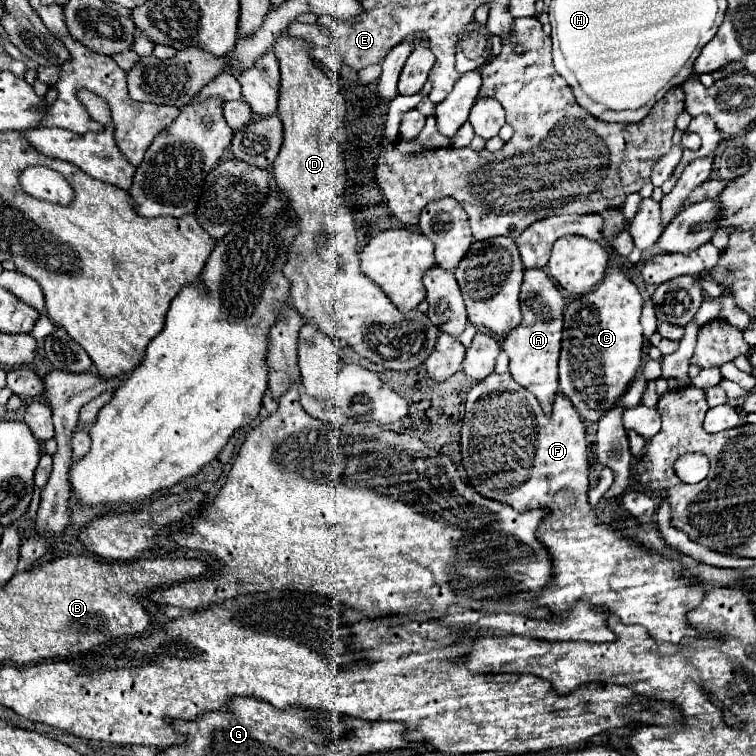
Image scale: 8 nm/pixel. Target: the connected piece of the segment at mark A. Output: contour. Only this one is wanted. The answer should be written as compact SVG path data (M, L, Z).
M525 270L523 286L521 286L521 312L523 322L515 332L507 334L503 340L503 350L509 354L509 372L513 380L527 388L541 404L543 412L551 416L555 394L559 392L559 350L561 350L561 332L563 332L563 310L565 300L559 288L543 270Z

